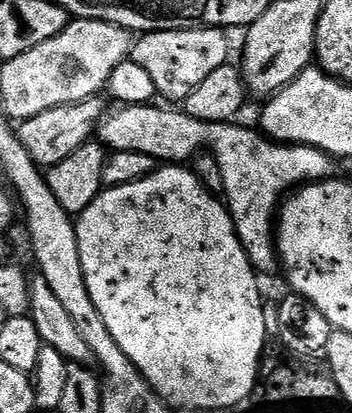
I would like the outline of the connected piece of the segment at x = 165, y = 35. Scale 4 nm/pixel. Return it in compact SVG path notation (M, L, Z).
M195 26L189 30L149 30L133 41L130 61L138 64L154 82L160 98L180 104L210 76L210 72L229 65L228 38L223 29L214 26Z

